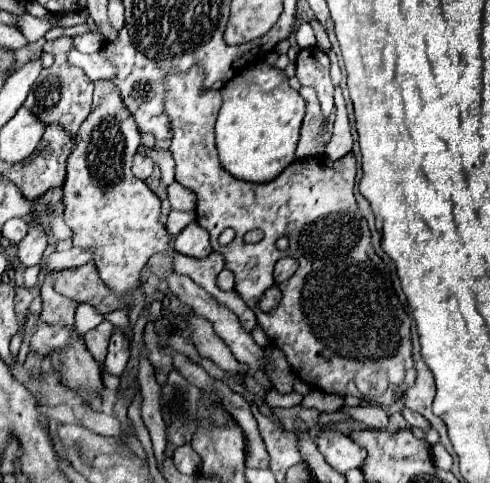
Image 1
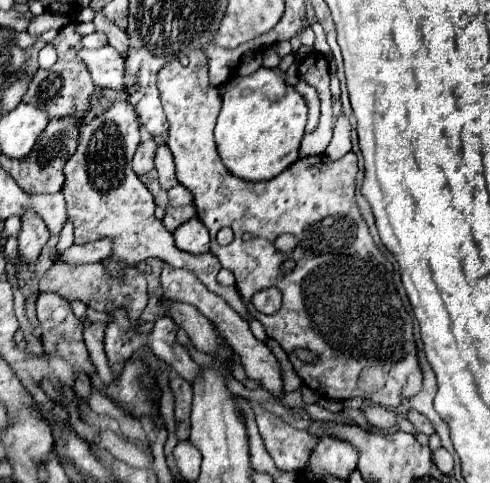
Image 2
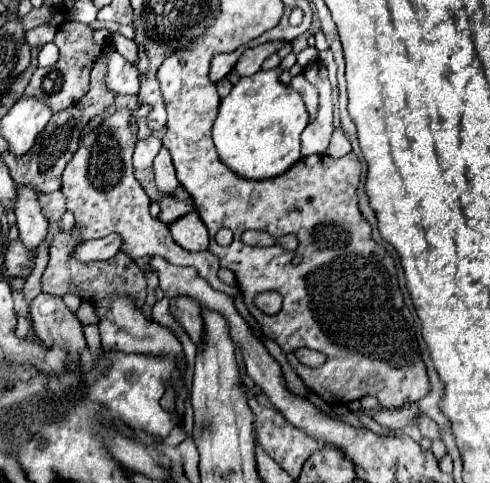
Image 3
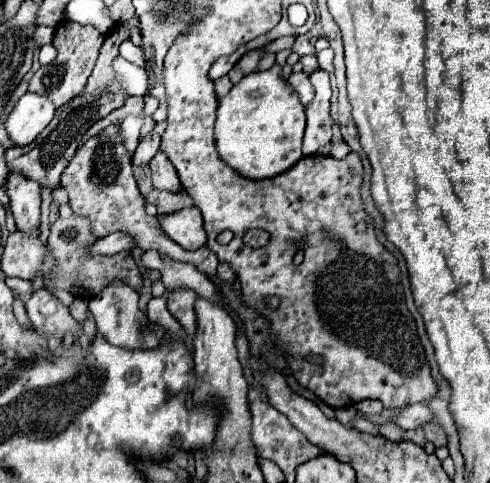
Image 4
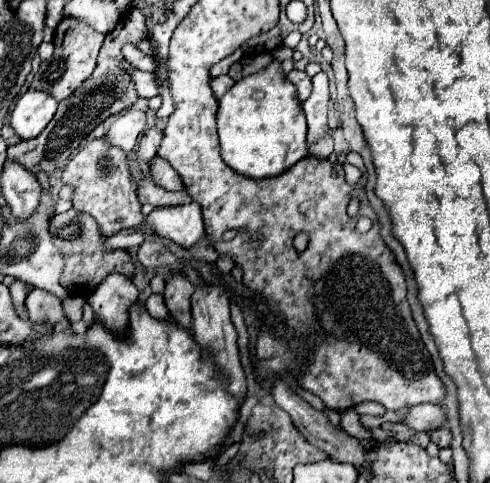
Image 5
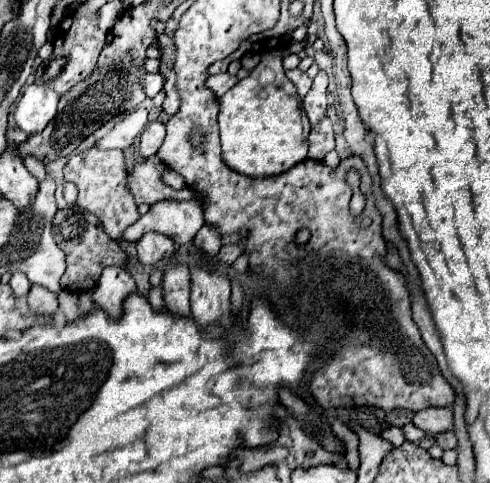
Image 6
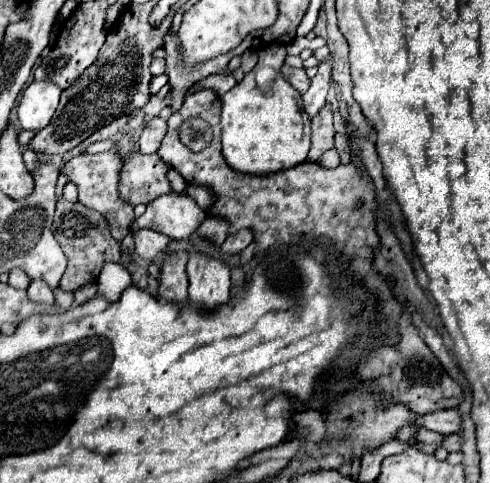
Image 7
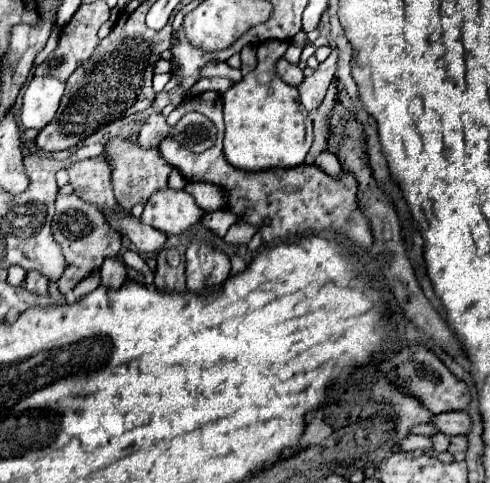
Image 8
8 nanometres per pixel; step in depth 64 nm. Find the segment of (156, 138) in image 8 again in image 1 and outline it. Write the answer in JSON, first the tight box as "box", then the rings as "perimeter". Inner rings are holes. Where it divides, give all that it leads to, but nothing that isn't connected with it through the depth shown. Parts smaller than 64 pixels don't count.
{"box":[132,152,154,180],"perimeter":[[[136,152],[132,172],[134,172],[134,174],[140,178],[140,180],[146,180],[146,178],[152,174],[152,170],[154,170],[154,162],[152,162],[152,160],[150,160],[146,154]]]}

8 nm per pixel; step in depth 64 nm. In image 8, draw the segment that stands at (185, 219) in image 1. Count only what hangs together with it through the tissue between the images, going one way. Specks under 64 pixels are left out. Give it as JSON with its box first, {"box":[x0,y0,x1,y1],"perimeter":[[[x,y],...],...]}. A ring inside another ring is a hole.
{"box":[102,136,172,210],"perimeter":[[[114,136],[106,142],[106,150],[102,152],[102,156],[112,166],[114,196],[124,210],[130,210],[136,204],[146,204],[152,192],[168,188],[168,176],[172,172],[172,166],[162,158],[158,148],[144,148],[134,140]]]}

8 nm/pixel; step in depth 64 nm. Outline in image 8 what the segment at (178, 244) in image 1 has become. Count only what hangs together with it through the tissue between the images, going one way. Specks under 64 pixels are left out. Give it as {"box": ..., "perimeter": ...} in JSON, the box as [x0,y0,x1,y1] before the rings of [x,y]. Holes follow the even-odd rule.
{"box":[142,190,202,234],"perimeter":[[[158,190],[144,206],[142,222],[164,234],[180,234],[202,218],[202,210],[186,190]]]}

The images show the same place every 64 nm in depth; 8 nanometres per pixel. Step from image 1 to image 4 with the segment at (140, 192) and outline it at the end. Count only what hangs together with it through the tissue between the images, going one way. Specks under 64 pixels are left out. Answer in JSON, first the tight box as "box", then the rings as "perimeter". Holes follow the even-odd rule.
{"box":[60,124,218,276],"perimeter":[[[116,124],[108,126],[98,136],[86,140],[86,144],[74,154],[74,158],[62,172],[62,180],[60,180],[60,184],[68,190],[72,210],[76,214],[88,216],[92,220],[92,232],[98,238],[122,230],[122,232],[128,232],[130,236],[134,236],[140,250],[154,248],[160,254],[170,256],[172,260],[190,262],[204,274],[214,276],[216,266],[218,266],[218,256],[208,246],[202,246],[198,250],[184,250],[182,246],[178,246],[174,240],[170,240],[160,230],[160,224],[156,218],[152,218],[144,212],[144,198],[132,176],[130,158],[132,158],[132,154],[126,152],[126,148],[122,146]]]}

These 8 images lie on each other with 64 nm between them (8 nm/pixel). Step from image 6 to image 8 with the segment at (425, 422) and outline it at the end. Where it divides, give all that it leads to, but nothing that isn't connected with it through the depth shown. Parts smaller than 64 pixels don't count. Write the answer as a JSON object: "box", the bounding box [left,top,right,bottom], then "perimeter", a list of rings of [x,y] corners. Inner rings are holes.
{"box":[432,412,472,436],"perimeter":[[[444,412],[434,416],[432,424],[440,428],[440,432],[448,436],[466,436],[472,430],[472,418],[466,412]]]}

